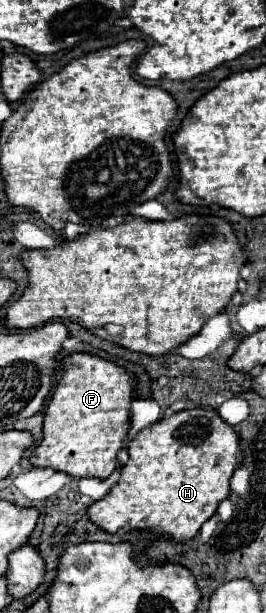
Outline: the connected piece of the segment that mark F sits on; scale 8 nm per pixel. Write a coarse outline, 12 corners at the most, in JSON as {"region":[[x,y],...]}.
{"region":[[65,357],[33,467],[109,477],[135,377]]}

